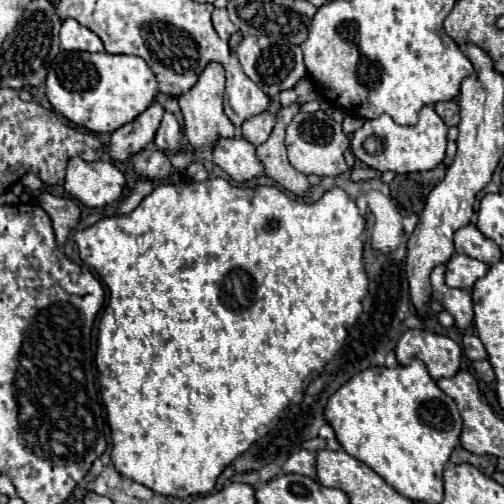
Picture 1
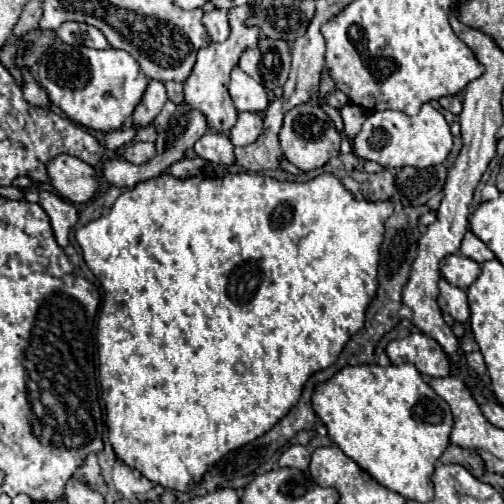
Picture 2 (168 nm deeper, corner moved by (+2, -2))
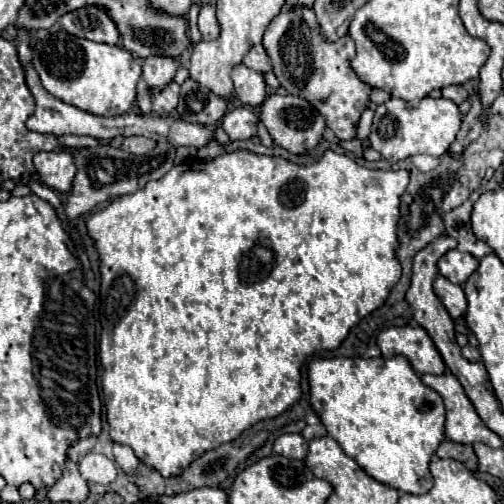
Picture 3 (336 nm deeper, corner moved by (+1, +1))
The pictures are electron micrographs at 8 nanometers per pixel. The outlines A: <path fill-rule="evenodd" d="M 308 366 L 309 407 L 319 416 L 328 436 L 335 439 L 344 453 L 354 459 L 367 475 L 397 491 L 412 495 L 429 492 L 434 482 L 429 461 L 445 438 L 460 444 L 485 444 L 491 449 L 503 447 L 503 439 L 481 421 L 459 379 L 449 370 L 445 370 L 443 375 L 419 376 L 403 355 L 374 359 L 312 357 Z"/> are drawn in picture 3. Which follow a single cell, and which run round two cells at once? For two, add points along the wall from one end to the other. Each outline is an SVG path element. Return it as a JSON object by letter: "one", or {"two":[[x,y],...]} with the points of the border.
{"A":{"two":[[420,376],[419,378],[440,396],[444,405],[446,412],[444,435],[446,437]]}}

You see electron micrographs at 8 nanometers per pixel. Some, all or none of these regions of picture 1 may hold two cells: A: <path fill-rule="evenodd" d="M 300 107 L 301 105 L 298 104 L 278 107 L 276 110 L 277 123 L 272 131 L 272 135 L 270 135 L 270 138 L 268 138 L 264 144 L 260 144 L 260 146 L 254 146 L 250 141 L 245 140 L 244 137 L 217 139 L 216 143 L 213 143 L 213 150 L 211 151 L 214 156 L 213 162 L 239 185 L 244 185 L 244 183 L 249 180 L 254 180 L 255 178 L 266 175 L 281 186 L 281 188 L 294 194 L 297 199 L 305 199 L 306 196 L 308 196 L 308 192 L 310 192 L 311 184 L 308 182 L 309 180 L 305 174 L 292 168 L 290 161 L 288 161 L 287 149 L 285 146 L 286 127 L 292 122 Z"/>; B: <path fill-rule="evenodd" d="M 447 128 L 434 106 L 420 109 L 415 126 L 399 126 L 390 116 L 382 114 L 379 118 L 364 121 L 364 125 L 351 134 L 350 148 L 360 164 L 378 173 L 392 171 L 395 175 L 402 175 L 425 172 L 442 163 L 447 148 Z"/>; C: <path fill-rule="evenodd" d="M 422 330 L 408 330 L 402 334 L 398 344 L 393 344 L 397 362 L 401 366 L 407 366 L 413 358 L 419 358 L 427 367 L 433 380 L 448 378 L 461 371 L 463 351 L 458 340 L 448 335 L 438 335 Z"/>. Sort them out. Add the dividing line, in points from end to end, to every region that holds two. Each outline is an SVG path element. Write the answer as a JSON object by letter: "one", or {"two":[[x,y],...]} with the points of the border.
{"A":{"two":[[257,147],[256,157],[263,164],[265,174]]},"B":"one","C":"one"}

